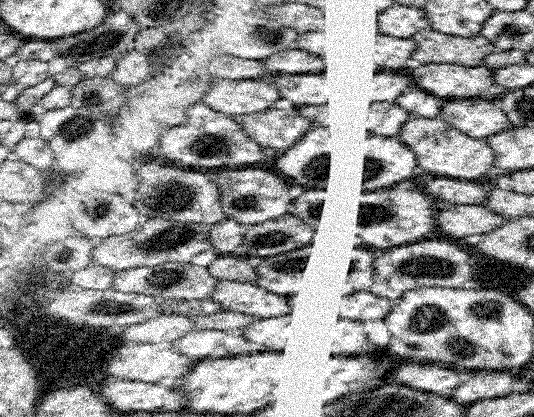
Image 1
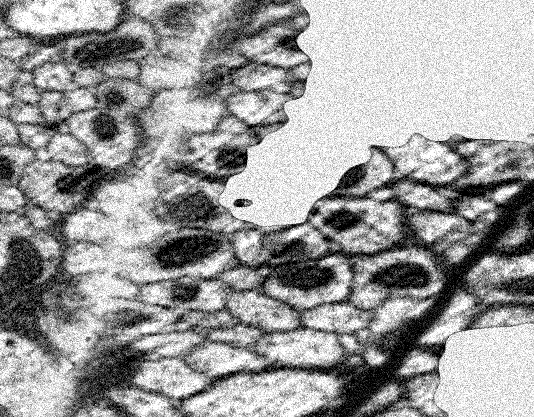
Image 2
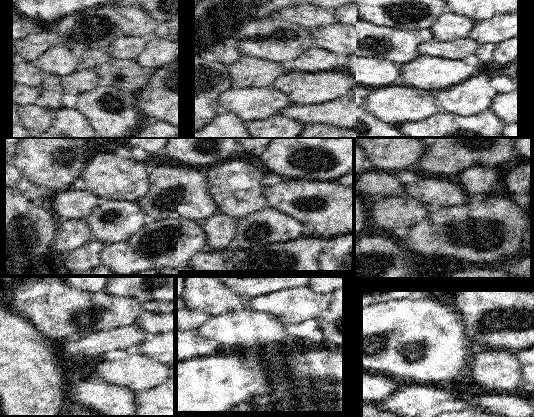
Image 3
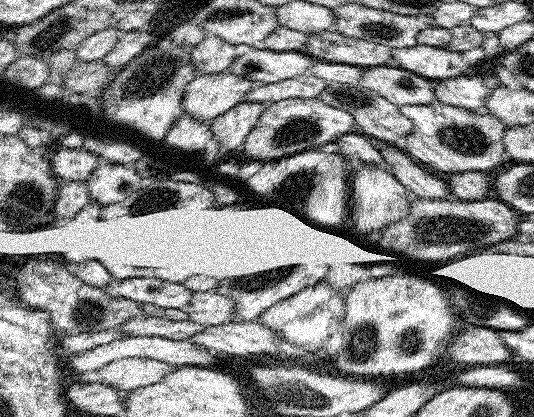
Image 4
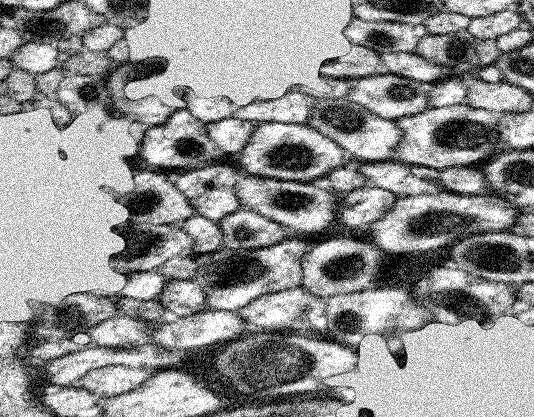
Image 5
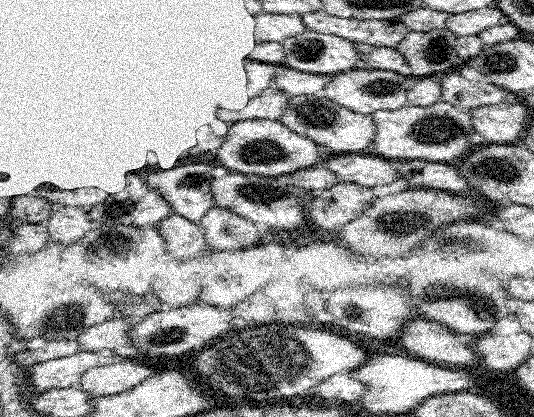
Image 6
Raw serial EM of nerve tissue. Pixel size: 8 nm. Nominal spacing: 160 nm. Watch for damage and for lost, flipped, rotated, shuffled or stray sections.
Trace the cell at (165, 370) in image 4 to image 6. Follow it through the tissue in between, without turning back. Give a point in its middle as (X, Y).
(112, 379)

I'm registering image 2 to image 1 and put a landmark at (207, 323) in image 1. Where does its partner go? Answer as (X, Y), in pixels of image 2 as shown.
(242, 339)

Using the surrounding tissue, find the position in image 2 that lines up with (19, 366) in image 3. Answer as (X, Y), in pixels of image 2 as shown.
(28, 381)

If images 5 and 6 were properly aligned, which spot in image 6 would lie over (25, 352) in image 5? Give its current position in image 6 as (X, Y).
(35, 351)

